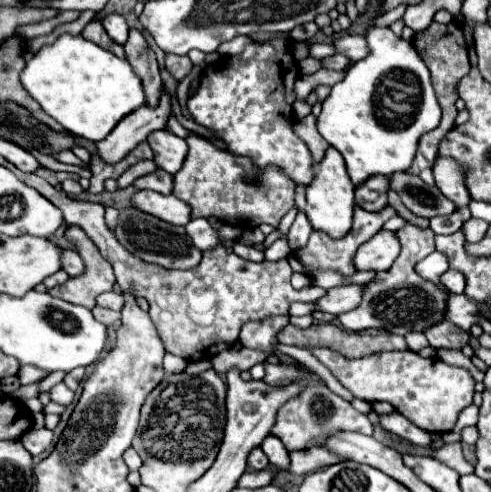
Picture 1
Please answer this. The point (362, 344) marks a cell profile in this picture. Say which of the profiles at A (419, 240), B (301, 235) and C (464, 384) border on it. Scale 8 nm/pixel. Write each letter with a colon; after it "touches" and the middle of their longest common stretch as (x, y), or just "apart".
A: touches (345, 328)
B: apart
C: touches (362, 356)

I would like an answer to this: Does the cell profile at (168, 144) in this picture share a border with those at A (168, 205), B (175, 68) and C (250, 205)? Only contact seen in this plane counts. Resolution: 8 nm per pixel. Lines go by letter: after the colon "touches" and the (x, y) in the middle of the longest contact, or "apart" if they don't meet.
A: apart
B: apart
C: touches (184, 158)

